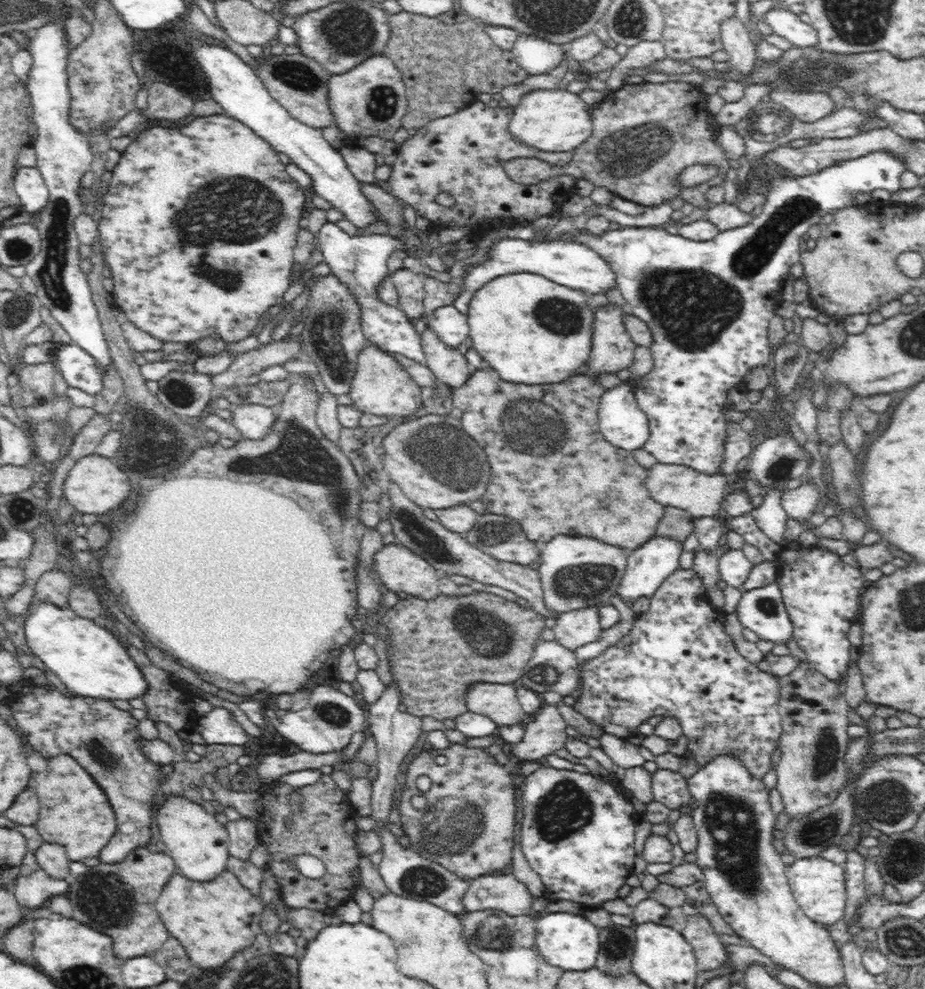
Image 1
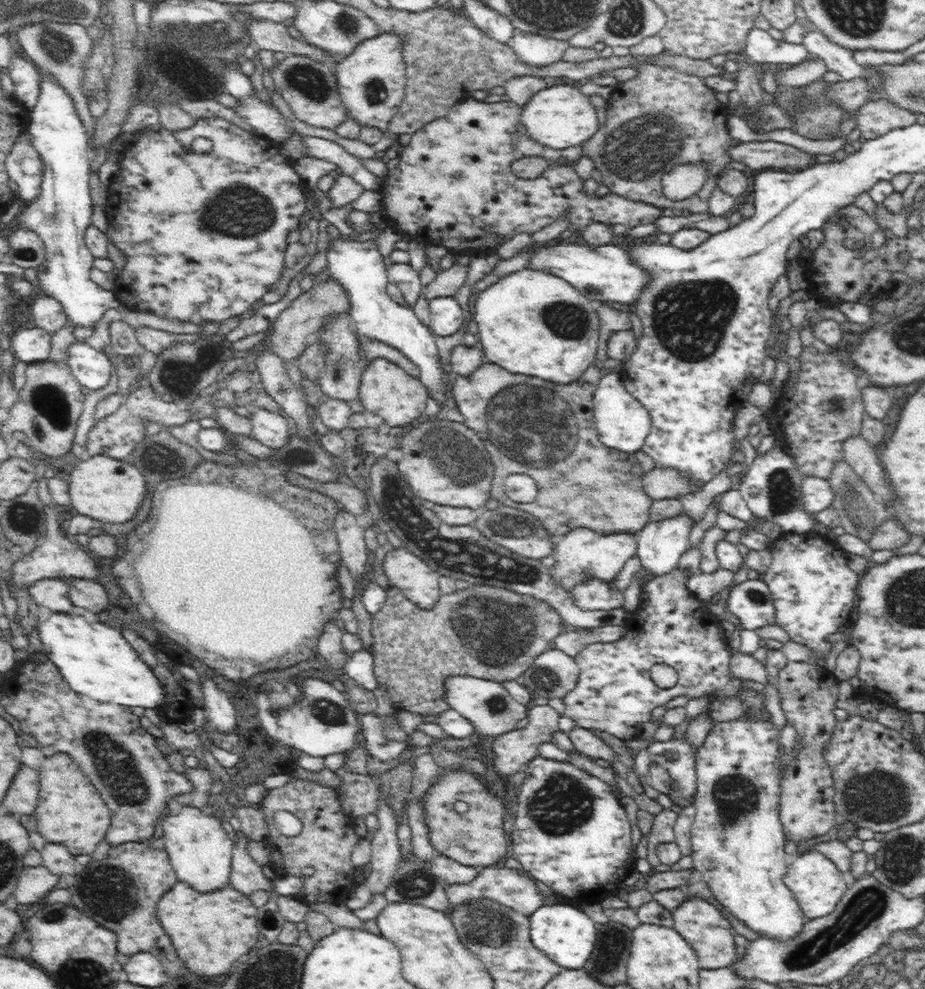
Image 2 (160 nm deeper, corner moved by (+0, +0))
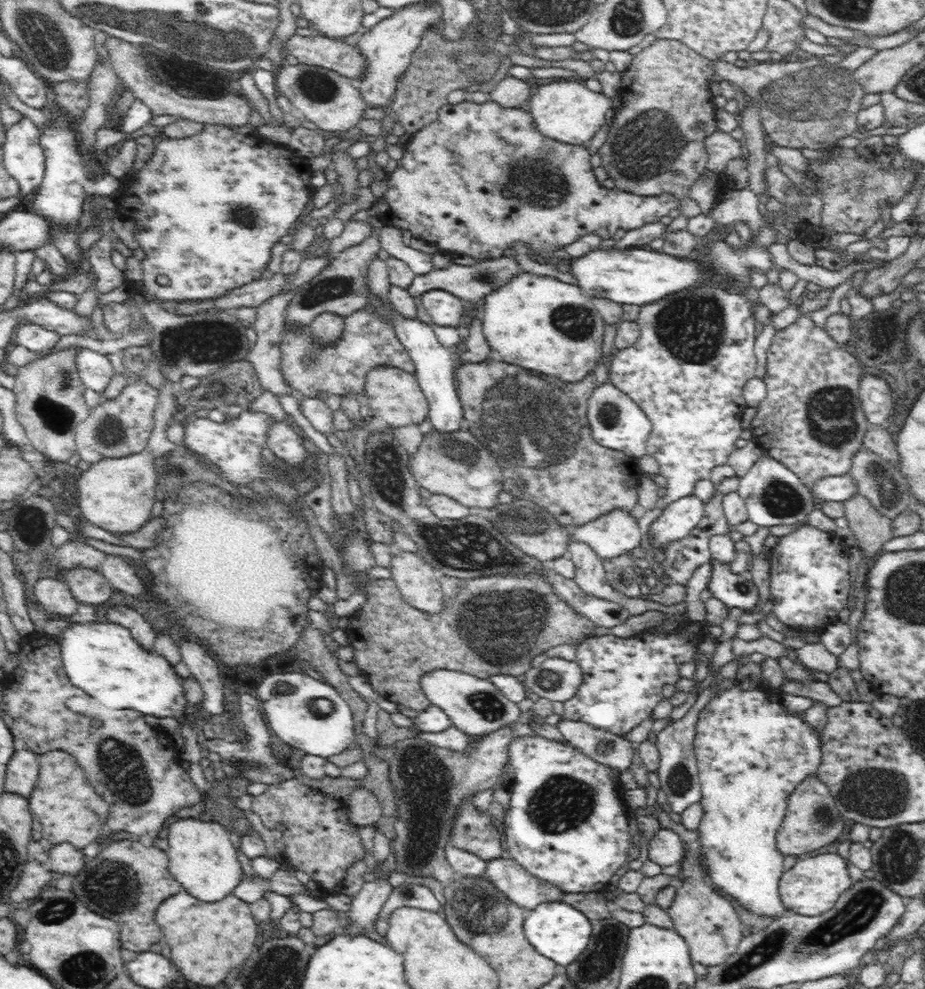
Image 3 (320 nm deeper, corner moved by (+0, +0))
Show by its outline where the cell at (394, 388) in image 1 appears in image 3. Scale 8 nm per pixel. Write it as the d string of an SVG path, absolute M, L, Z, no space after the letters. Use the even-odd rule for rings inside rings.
M395 367L388 368L370 368L366 376L364 401L370 407L370 413L374 416L384 418L391 428L406 427L419 425L429 418L429 403L420 389L417 378L412 373Z

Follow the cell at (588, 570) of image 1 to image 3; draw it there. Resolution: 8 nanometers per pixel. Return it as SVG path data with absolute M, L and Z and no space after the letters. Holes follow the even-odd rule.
M614 510L571 530L571 542L586 543L600 559L627 554L638 547L645 532L628 511Z

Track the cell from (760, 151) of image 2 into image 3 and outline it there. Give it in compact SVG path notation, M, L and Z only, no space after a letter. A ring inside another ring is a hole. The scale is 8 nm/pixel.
M718 130L704 141L709 158L707 169L713 173L722 175L732 158L745 157L744 142L732 139L728 132Z

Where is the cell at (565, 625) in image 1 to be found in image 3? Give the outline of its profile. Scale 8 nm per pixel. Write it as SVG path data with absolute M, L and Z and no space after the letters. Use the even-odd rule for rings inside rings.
M570 542L568 547L569 559L575 564L576 584L592 596L617 602L631 615L642 614L646 610L654 610L661 606L660 603L643 600L640 597L632 598L612 589L606 582L603 559L600 559L595 551L586 543Z

